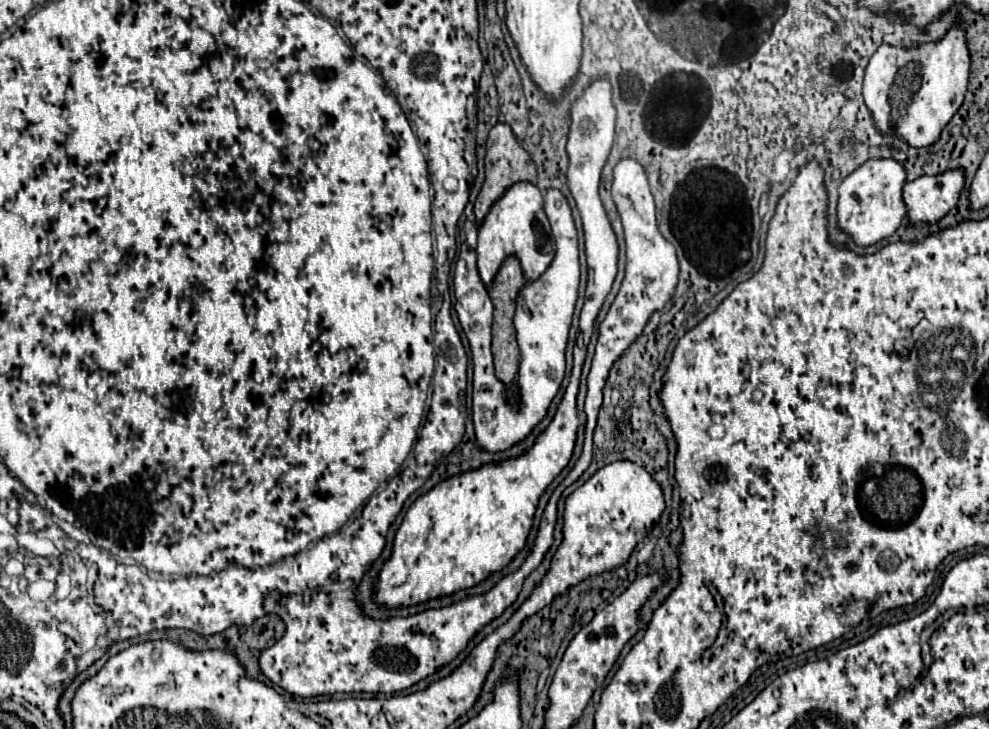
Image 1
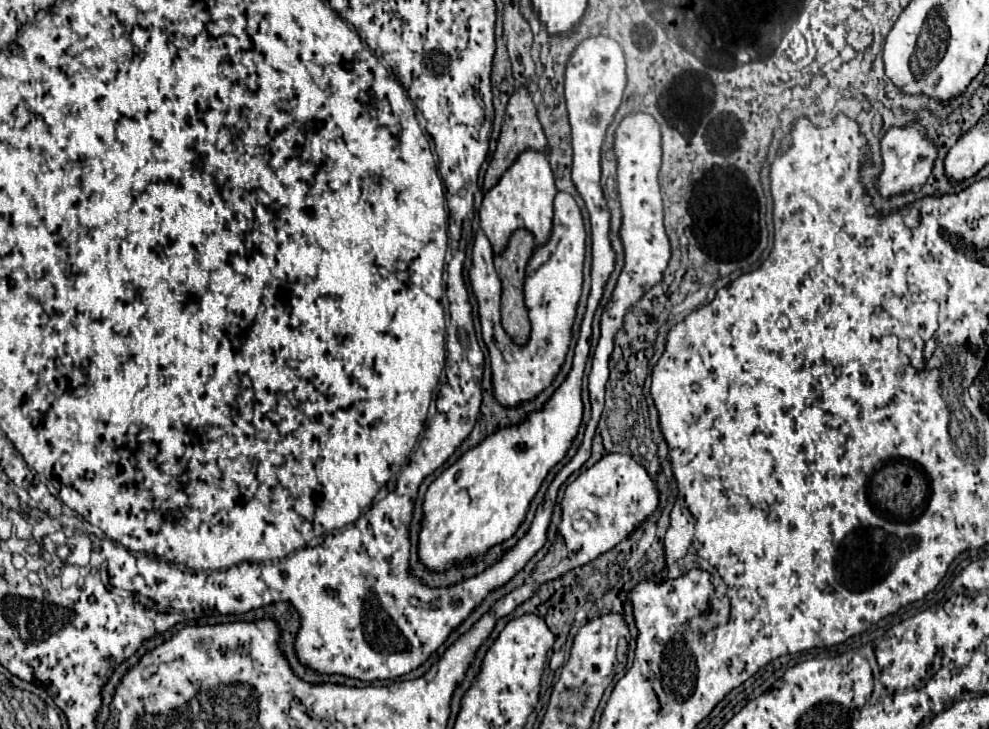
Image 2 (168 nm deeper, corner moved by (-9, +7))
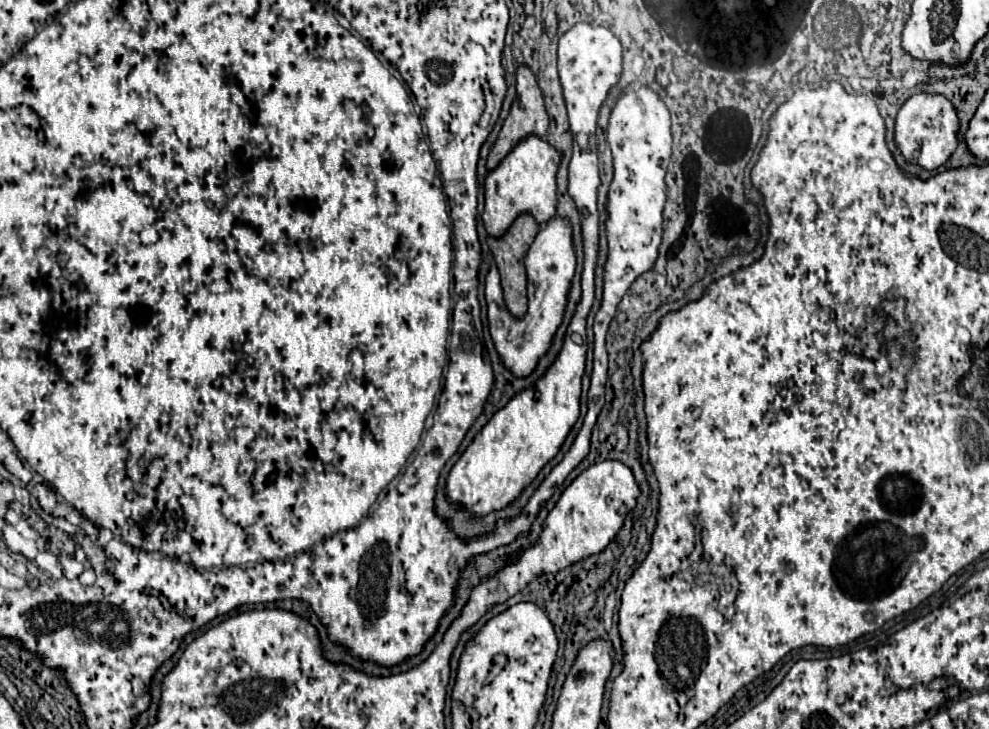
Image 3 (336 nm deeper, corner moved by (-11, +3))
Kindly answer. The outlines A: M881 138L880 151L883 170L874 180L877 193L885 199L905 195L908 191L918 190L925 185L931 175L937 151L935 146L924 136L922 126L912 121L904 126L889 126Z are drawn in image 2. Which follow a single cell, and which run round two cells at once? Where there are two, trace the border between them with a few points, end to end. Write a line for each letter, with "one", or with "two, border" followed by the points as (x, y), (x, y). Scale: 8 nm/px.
A: one

